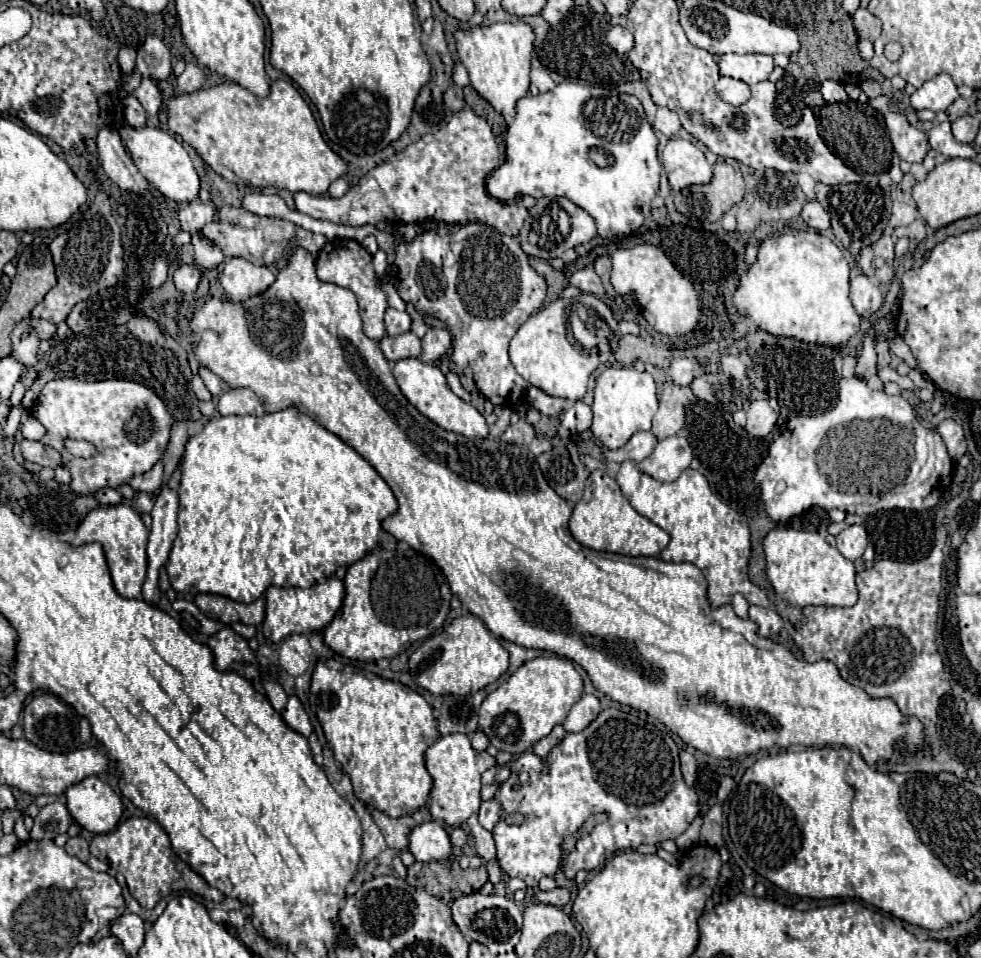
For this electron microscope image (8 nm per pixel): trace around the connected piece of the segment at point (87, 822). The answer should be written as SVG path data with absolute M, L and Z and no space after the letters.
M88 776L66 790L70 816L92 834L112 832L122 818L120 796L98 776Z

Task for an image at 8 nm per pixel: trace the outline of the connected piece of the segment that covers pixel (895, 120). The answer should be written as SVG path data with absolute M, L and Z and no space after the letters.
M886 112L886 128L894 144L894 152L906 162L922 162L928 152L928 138L922 130L910 126L904 114Z

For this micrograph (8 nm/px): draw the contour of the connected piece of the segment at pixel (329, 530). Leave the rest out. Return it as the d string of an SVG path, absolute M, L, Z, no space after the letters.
M286 408L276 414L264 416L216 416L212 418L202 432L192 436L186 444L182 462L180 462L180 512L178 512L178 536L172 544L170 558L166 562L166 572L170 584L176 592L186 594L220 594L232 598L236 602L254 602L258 600L270 586L300 586L310 588L314 582L326 580L332 576L340 566L350 566L362 556L366 556L378 544L378 532L382 530L382 520L396 512L398 502L394 494L390 494L390 486L380 478L380 474L342 438L326 430L314 418L306 416L296 408Z

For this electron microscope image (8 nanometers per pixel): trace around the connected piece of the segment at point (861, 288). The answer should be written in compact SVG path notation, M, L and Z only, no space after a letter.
M858 274L850 280L850 300L854 310L862 318L870 318L872 314L876 314L884 302L880 288L864 274Z

